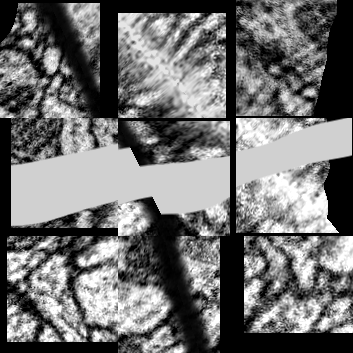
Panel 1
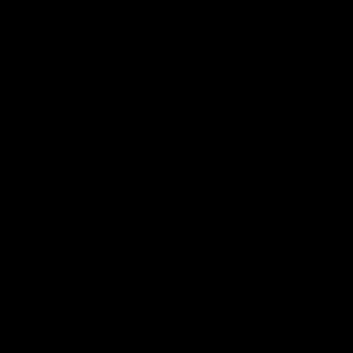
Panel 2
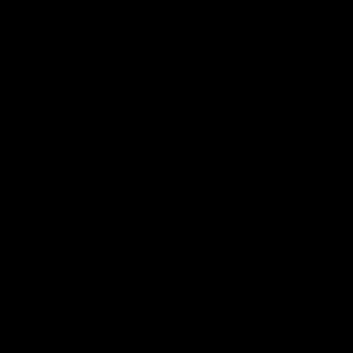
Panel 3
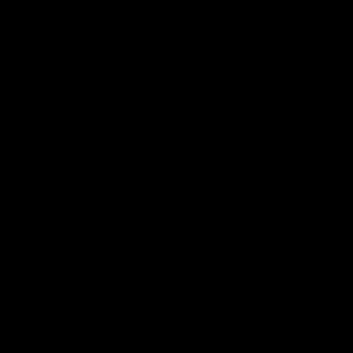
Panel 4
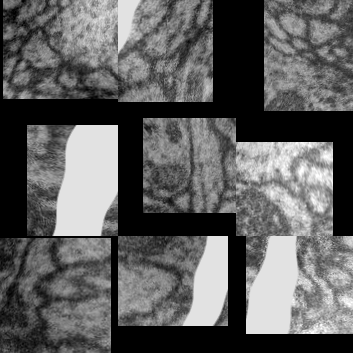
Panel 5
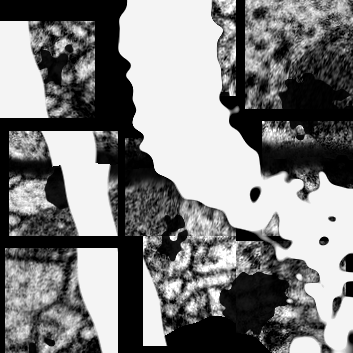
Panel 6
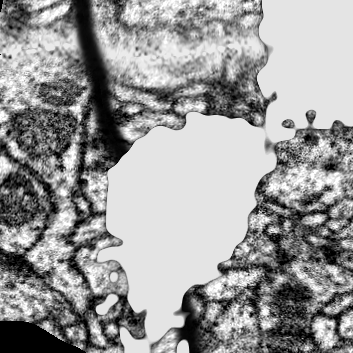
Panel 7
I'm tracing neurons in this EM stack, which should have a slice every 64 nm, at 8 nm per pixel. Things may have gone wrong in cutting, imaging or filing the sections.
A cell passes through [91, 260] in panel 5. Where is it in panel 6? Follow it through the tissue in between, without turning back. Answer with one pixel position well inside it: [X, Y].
[31, 196]

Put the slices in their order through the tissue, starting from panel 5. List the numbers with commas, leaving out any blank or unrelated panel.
5, 1, 7, 6

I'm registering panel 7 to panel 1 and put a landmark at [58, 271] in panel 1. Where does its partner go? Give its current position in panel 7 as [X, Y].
[63, 246]

